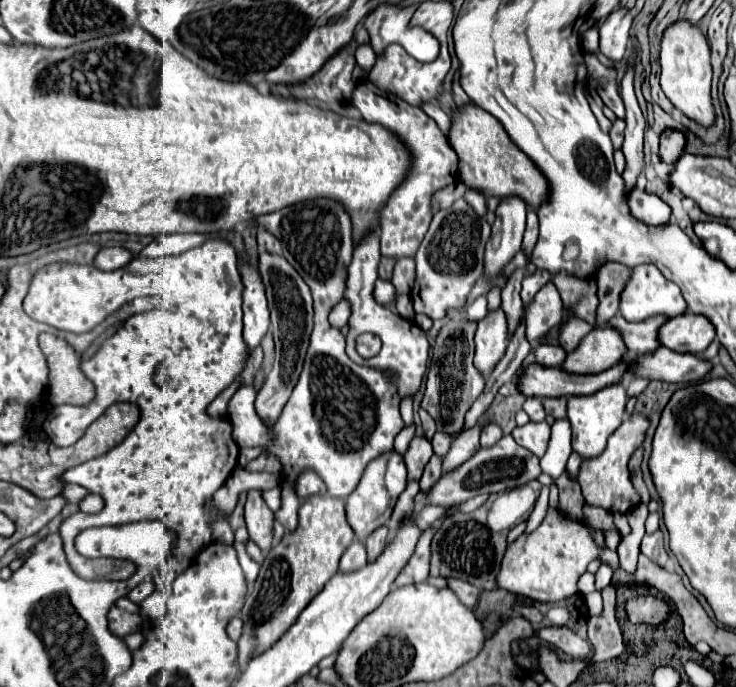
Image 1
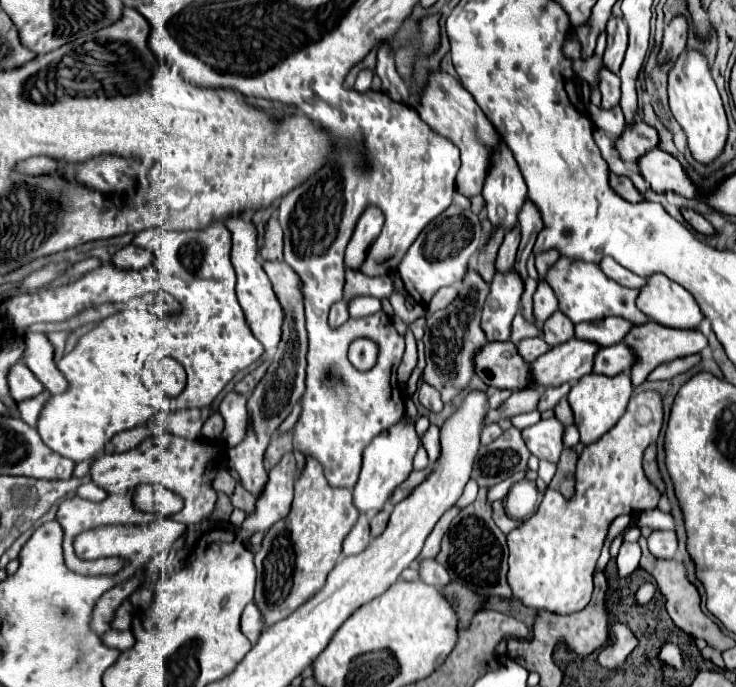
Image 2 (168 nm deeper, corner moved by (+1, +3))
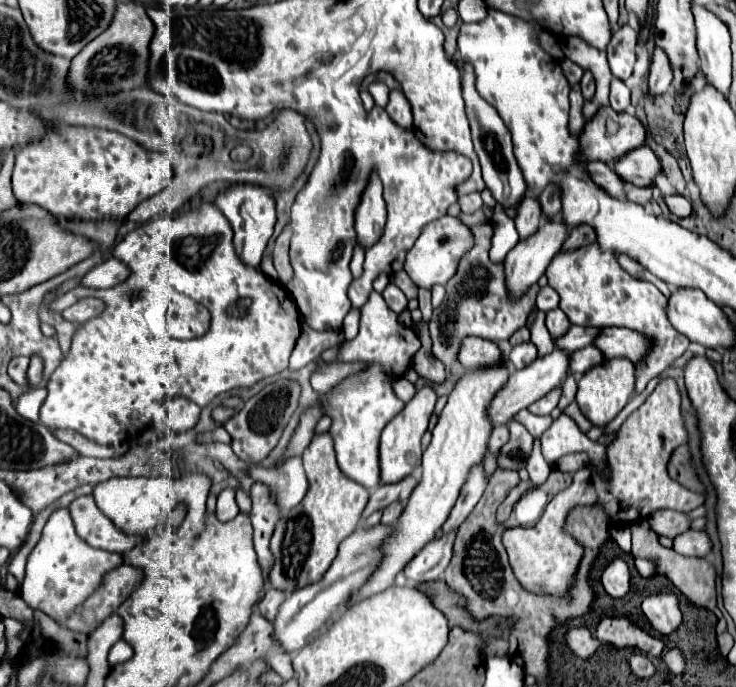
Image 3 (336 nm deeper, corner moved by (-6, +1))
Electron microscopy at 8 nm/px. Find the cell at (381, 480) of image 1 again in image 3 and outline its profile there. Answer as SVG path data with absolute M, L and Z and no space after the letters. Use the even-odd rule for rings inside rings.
M431 386L417 390L411 402L383 428L379 442L379 468L381 468L381 484L395 484L407 478L417 466L421 466L421 438L429 426L429 418L433 414L437 396Z

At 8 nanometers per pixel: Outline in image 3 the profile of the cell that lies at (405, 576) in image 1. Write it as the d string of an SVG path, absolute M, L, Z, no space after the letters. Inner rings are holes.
M481 464L481 466L477 466L469 474L469 480L467 480L465 488L461 490L461 496L459 496L457 504L453 506L453 512L449 514L449 520L441 528L443 530L443 536L449 534L449 532L453 532L453 530L459 530L459 526L465 522L465 518L471 514L471 510L479 502L485 486L487 486L487 478L483 474L483 464Z

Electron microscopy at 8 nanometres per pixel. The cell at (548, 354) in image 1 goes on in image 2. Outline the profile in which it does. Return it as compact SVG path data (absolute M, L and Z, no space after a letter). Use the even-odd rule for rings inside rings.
M526 338L526 340L520 340L518 346L516 346L518 354L522 354L524 362L534 362L538 356L542 356L546 350L548 350L548 344L544 342L544 338Z

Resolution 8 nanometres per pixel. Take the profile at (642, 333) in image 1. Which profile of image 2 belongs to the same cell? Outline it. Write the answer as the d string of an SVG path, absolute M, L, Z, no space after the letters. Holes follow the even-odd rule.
M604 318L602 322L582 322L574 326L574 336L586 342L598 342L600 346L612 346L624 340L634 324L624 318Z

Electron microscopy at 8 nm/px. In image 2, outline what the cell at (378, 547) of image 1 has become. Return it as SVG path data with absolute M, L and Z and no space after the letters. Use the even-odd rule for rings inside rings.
M386 506L386 510L380 510L378 514L374 514L372 516L372 520L370 520L370 528L372 528L372 536L378 536L378 534L382 534L382 530L386 528L386 522L388 522L388 516L390 516L390 506Z

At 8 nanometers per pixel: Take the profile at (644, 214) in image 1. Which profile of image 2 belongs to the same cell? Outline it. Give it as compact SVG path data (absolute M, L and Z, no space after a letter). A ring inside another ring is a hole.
M610 172L610 186L624 200L630 200L630 202L642 200L642 194L634 188L634 184L632 184L632 180L628 176L618 176L618 174Z

